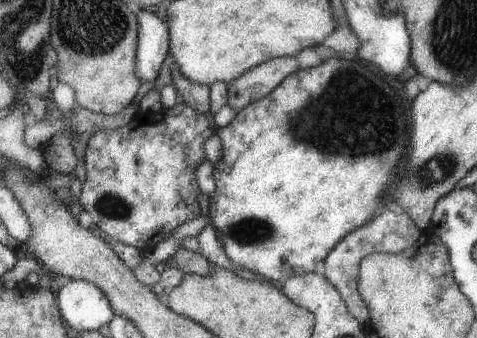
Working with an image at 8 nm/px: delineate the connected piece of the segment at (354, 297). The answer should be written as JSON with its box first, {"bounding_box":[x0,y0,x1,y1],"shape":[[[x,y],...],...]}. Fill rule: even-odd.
{"bounding_box":[324,210,421,322],"shape":[[[387,210],[378,214],[376,218],[370,218],[370,222],[362,224],[350,235],[347,235],[337,247],[333,249],[324,259],[324,275],[326,281],[341,294],[345,300],[346,308],[354,318],[360,318],[362,322],[368,321],[369,309],[362,301],[361,294],[358,293],[358,276],[360,275],[360,264],[366,256],[374,253],[398,254],[404,252],[406,248],[412,247],[421,237],[420,230],[407,214],[394,214]]]}

